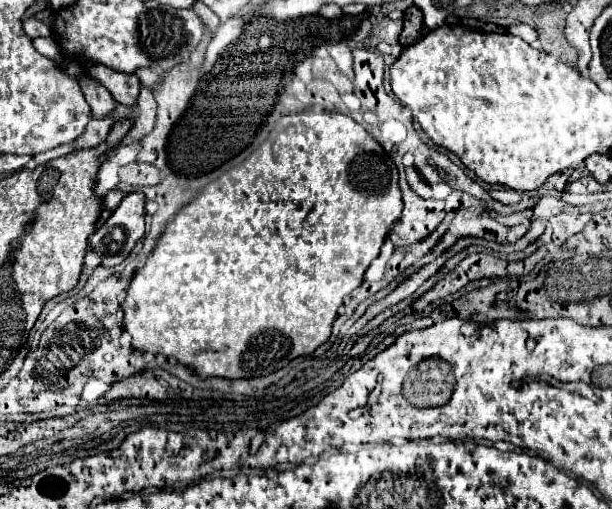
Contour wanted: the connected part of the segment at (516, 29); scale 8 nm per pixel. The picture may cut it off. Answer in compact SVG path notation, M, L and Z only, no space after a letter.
M515 24L515 26L509 28L509 32L515 34L515 36L519 36L519 38L523 38L527 44L533 44L533 42L537 40L535 28L531 28L531 26L527 26L527 24Z

